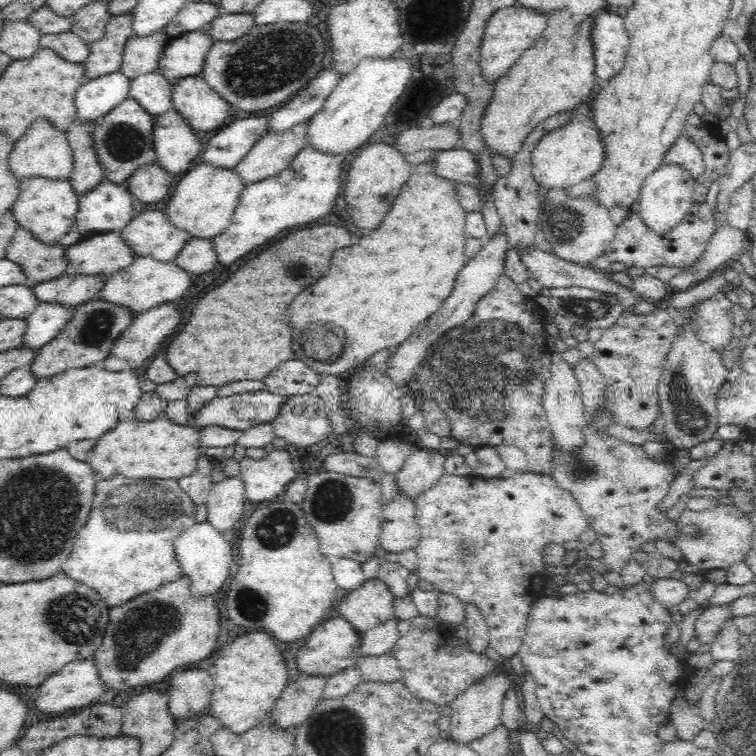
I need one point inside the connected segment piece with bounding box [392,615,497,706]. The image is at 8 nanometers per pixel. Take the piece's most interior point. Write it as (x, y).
(437, 667)

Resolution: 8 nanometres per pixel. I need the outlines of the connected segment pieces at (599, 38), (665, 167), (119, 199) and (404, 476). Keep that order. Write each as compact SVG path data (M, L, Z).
M604 11L594 15L592 43L596 76L602 80L614 78L622 68L630 50L628 31L622 26L622 18Z
M662 163L646 178L640 188L636 205L646 225L655 232L668 232L688 214L695 204L694 192L697 184L695 177L680 164Z
M103 180L100 184L93 186L90 191L82 195L80 208L76 214L76 220L70 227L66 236L59 240L65 247L79 243L103 233L121 232L133 219L134 196L125 184L116 184L112 181Z
M416 447L402 470L396 474L398 487L415 499L422 492L430 490L445 475L446 460L437 449Z

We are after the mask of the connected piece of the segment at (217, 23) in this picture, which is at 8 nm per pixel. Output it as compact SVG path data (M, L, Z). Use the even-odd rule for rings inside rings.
M253 12L224 13L214 17L206 27L206 32L212 35L214 42L231 41L244 36L256 27Z

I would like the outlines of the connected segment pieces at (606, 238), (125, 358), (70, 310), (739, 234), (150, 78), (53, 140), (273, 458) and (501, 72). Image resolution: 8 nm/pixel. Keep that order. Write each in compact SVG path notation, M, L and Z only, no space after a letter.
M550 188L546 189L542 206L537 217L539 231L552 244L553 254L566 261L585 265L601 255L615 238L617 225L610 217L609 208L605 208L593 194L576 197L567 189Z
M163 303L148 311L136 314L130 328L127 328L122 336L114 342L110 354L101 361L101 368L110 368L110 372L114 368L133 368L134 370L140 368L150 356L154 355L156 348L174 331L178 330L182 320L184 320L184 314L175 303Z
M39 302L26 318L28 330L22 346L32 347L34 350L42 348L58 336L68 320L74 316L74 312L75 307L60 302Z
M728 224L720 226L712 234L699 259L691 267L680 269L676 276L667 281L668 287L672 293L690 289L694 282L706 280L720 265L739 256L746 249L748 242L747 231Z
M157 70L147 72L131 80L130 97L154 116L173 107L172 102L173 81L169 81Z
M37 118L30 124L30 128L15 141L9 156L9 168L19 180L34 176L44 176L50 180L69 179L74 166L74 151L70 147L66 131L58 130L45 118Z
M273 449L259 460L246 456L241 460L240 476L246 485L246 499L250 502L264 502L283 495L286 487L296 478L300 470L296 460L290 458L292 450Z
M518 4L503 7L492 14L485 27L480 49L480 66L484 77L489 81L502 78L523 52L536 44L547 27L547 18L544 11L535 11Z

